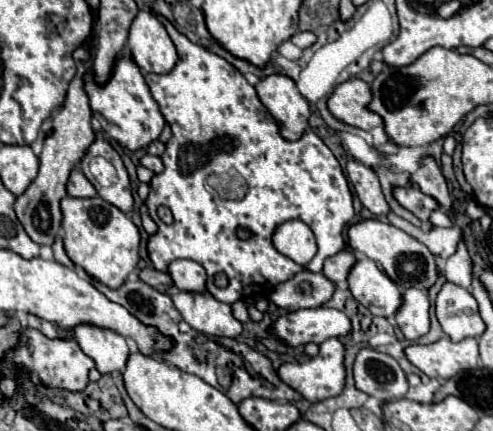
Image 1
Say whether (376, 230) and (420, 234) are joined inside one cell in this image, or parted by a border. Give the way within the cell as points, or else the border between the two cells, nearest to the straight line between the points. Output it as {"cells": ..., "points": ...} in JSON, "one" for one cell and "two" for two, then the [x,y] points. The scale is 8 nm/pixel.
{"cells":"two","points":[[385,219],[388,223],[404,230],[409,236],[413,236],[413,238],[417,238],[419,242],[425,244],[438,260]]}

